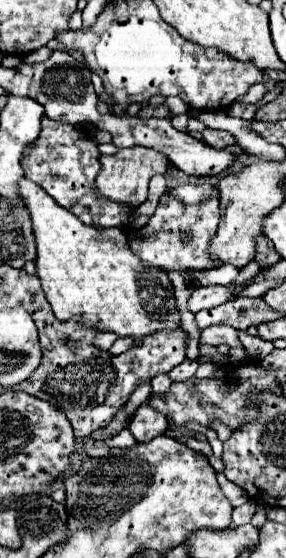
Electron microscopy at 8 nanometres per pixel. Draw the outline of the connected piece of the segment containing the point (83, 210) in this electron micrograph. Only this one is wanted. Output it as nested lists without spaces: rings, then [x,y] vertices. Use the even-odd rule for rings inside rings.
[[[44,115],[42,131],[38,139],[30,143],[30,147],[26,147],[22,157],[22,167],[30,181],[38,183],[60,207],[70,209],[82,223],[98,225],[98,227],[126,225],[128,219],[132,217],[132,209],[126,205],[116,205],[96,195],[94,179],[100,171],[98,157],[100,157],[98,143],[90,135],[86,135],[80,127],[54,123]]]

